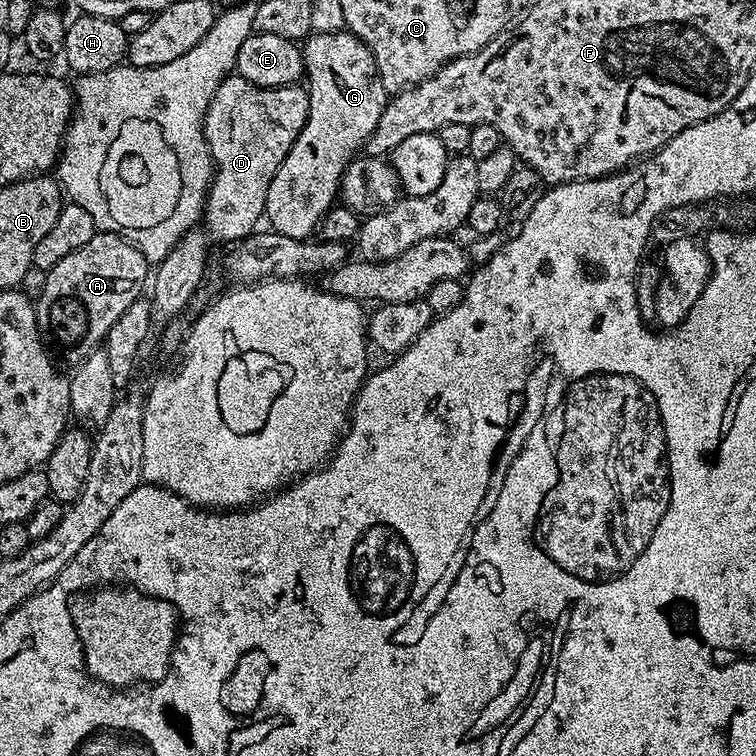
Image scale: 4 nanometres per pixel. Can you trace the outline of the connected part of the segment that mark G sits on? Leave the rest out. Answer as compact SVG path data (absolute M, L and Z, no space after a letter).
M351 32L309 35L303 41L302 51L310 114L306 118L306 126L302 126L302 134L298 134L294 146L290 146L290 154L286 154L282 166L278 166L274 182L270 182L270 194L266 194L264 207L264 216L272 223L269 224L271 231L286 234L286 238L295 240L309 239L319 229L320 219L337 203L344 167L363 149L370 134L374 134L374 126L378 126L378 118L382 118L382 110L390 99L390 93L382 86L382 78L370 50Z

